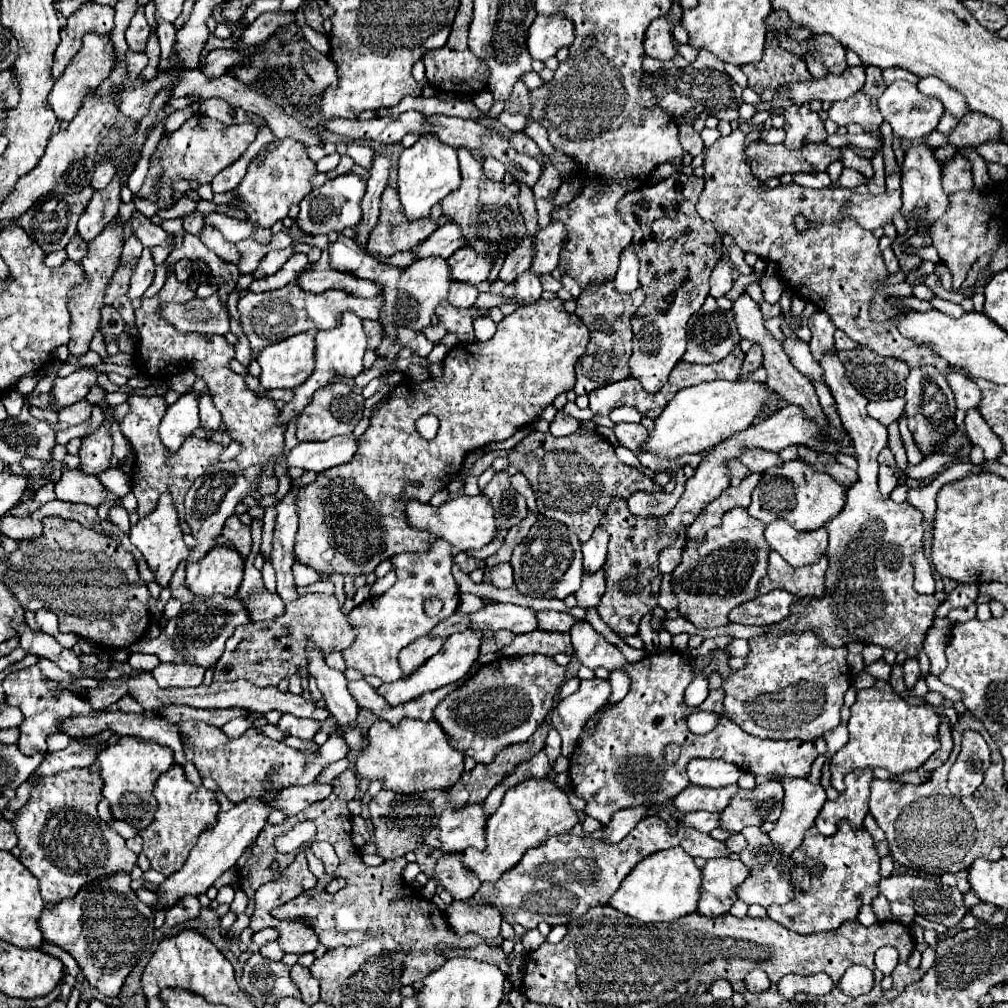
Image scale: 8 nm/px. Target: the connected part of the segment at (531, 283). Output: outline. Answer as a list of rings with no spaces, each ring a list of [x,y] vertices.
[[[523,272],[515,282],[515,298],[519,304],[535,304],[541,300],[541,282],[533,272]]]

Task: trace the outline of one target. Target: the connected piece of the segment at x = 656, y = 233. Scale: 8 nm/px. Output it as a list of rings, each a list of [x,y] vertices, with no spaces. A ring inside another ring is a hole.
[[[673,174],[655,186],[643,186],[639,190],[625,194],[617,204],[617,210],[623,216],[625,224],[631,226],[633,230],[631,246],[637,252],[637,258],[641,264],[639,280],[645,292],[645,302],[637,308],[637,312],[631,318],[633,354],[629,358],[629,370],[631,370],[631,376],[637,378],[643,390],[649,394],[655,394],[657,390],[663,388],[671,370],[681,360],[685,352],[685,342],[687,342],[685,338],[687,320],[703,306],[705,298],[709,296],[709,274],[717,264],[717,258],[723,256],[721,236],[717,234],[717,230],[713,230],[713,224],[705,224],[695,210],[695,204],[699,200],[703,186],[705,186],[705,180],[699,176]]]

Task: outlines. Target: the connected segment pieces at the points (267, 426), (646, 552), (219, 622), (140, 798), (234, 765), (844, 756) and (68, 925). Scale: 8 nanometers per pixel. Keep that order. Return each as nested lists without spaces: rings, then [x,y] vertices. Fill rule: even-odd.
[[[169,272],[165,286],[153,298],[143,298],[141,308],[135,310],[135,324],[139,328],[139,344],[133,354],[135,364],[143,369],[143,374],[149,378],[166,380],[169,376],[191,370],[197,378],[207,382],[207,388],[213,396],[217,410],[223,416],[223,424],[231,440],[241,444],[241,452],[237,454],[239,466],[269,466],[273,458],[279,456],[283,450],[283,434],[285,426],[277,422],[279,410],[271,398],[259,398],[251,392],[243,378],[229,368],[229,362],[235,358],[235,350],[227,340],[219,335],[199,335],[197,333],[175,332],[171,324],[167,324],[159,314],[157,308],[163,302],[187,302],[195,298],[195,290],[189,288],[187,282],[179,282],[175,272]]]
[[[613,498],[599,526],[605,526],[611,540],[603,566],[607,590],[597,606],[597,612],[613,628],[613,632],[617,632],[619,636],[631,636],[637,634],[641,618],[657,606],[659,586],[663,578],[657,568],[657,556],[663,548],[671,546],[677,540],[677,534],[661,530],[661,518],[643,518],[631,514],[625,498]]]
[[[215,594],[211,598],[193,598],[191,602],[183,604],[181,612],[165,624],[159,638],[139,640],[139,642],[131,644],[129,650],[155,654],[155,656],[159,656],[161,662],[197,664],[203,668],[211,668],[221,658],[221,654],[225,650],[225,642],[233,634],[233,630],[247,622],[249,622],[249,614],[237,596],[223,598],[223,596]]]
[[[121,738],[117,744],[109,746],[107,750],[99,752],[99,766],[101,766],[101,776],[105,780],[103,796],[109,800],[113,816],[117,820],[125,820],[137,830],[147,828],[157,810],[157,802],[153,796],[155,782],[159,774],[167,772],[175,760],[173,760],[173,750],[153,742],[153,740],[143,740],[143,738]]]
[[[181,720],[177,726],[181,730],[181,736],[185,736],[193,746],[193,764],[199,770],[201,778],[213,778],[219,784],[219,790],[233,802],[257,798],[257,794],[265,794],[265,790],[309,784],[327,764],[341,760],[347,754],[347,744],[337,734],[331,734],[321,754],[305,754],[261,734],[253,726],[235,740],[229,740],[221,728],[197,720]]]
[[[877,680],[871,688],[857,692],[857,702],[851,706],[849,742],[831,758],[831,784],[843,792],[845,774],[855,768],[885,768],[893,776],[921,768],[927,758],[939,750],[939,716],[935,708],[909,706],[893,688]]]
[[[125,872],[103,878],[103,886],[83,888],[79,896],[45,908],[41,914],[43,938],[67,950],[79,964],[83,978],[103,996],[115,998],[133,970],[133,966],[151,950],[153,910],[131,890],[131,878]],[[113,918],[119,924],[113,924]]]

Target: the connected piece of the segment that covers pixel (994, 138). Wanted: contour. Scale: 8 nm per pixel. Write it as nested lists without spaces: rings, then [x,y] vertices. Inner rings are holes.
[[[969,112],[955,128],[955,132],[951,132],[949,142],[957,148],[963,146],[971,146],[977,148],[979,144],[985,142],[1001,142],[1001,126],[997,120],[987,118],[983,114],[977,112]]]

